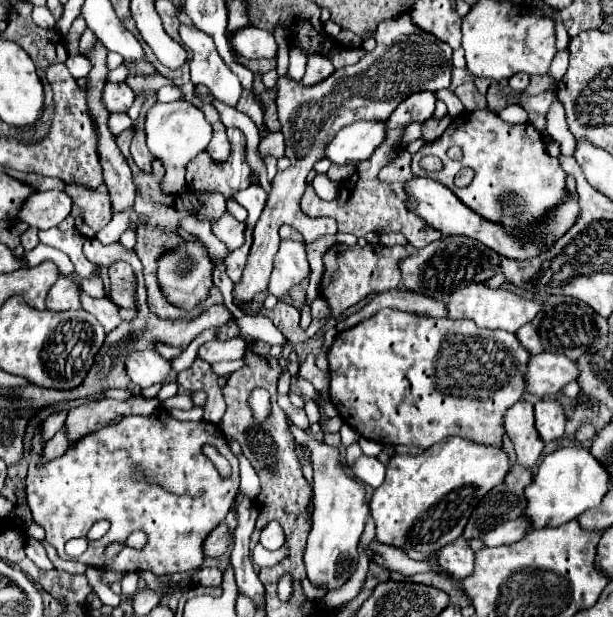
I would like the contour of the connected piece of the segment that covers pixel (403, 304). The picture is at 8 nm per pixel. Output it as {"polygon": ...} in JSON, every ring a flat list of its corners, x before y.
{"polygon":[[390,289,390,291,378,293,358,313,340,319,336,329,338,331,350,329,350,327,358,325,360,321,372,317,378,309,384,309,384,307,394,307,398,311,414,313,414,315,424,315,424,317,446,317,446,305,442,301,434,301,430,297,424,297,424,295,418,295,418,293,410,293,406,289]]}

